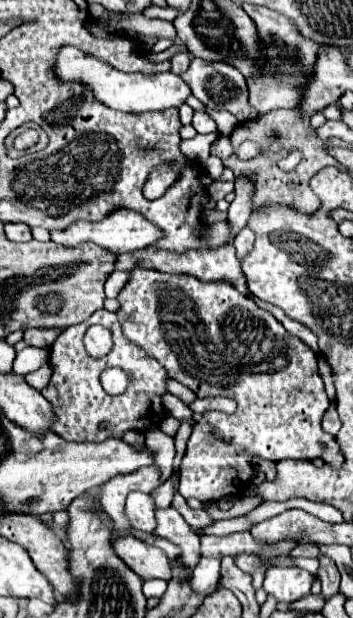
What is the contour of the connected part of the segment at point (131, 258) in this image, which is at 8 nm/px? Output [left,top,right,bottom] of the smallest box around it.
[115,242,249,296]

